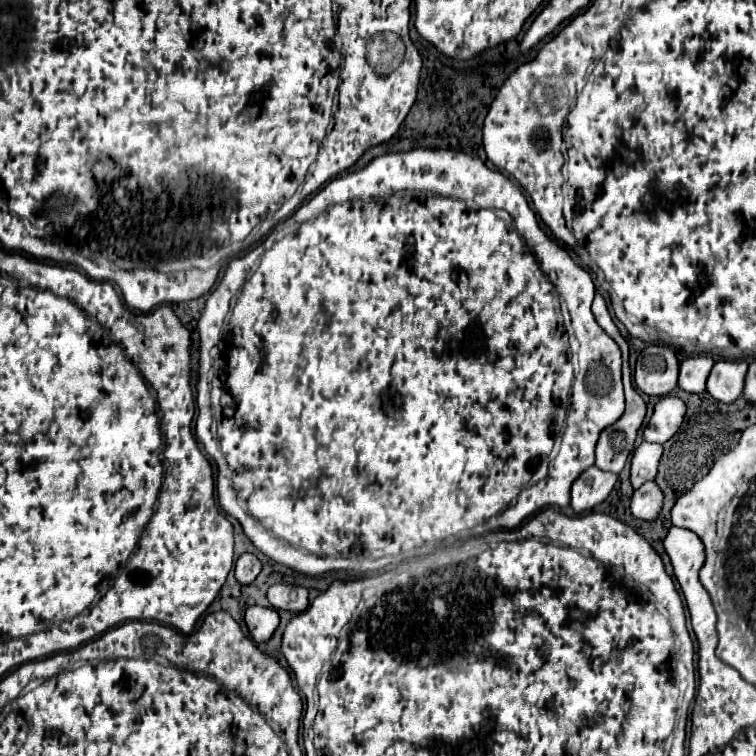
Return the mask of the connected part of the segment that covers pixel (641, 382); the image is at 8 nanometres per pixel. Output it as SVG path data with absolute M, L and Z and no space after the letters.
M648 345L638 361L634 379L642 393L646 395L668 395L678 387L680 361L670 347Z

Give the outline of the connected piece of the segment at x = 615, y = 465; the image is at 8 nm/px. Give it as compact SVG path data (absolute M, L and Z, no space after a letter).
M624 349L624 393L626 393L626 411L610 427L606 427L596 445L596 467L610 473L620 473L634 453L638 429L646 417L646 403L640 397L638 389L632 383L632 371L628 365L628 351Z

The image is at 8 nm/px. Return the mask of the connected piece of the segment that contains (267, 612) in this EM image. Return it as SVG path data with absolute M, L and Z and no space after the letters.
M250 607L246 611L246 625L254 643L266 643L278 627L278 611L270 607Z

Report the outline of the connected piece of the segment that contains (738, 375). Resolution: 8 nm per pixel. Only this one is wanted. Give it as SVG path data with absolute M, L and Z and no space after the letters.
M716 361L708 377L708 393L722 403L736 401L744 391L746 371L746 361Z

